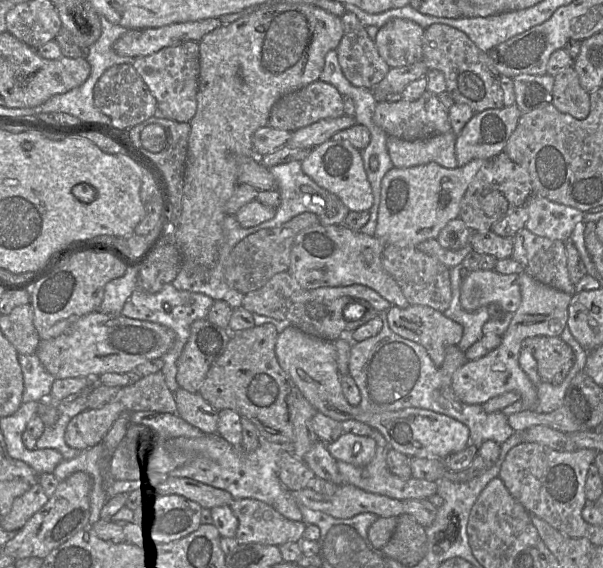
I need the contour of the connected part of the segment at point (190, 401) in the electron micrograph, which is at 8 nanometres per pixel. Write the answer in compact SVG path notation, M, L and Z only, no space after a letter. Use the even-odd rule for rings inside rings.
M183 389L174 392L177 416L184 422L199 429L204 434L216 434L218 412L216 412L198 393L189 393Z

